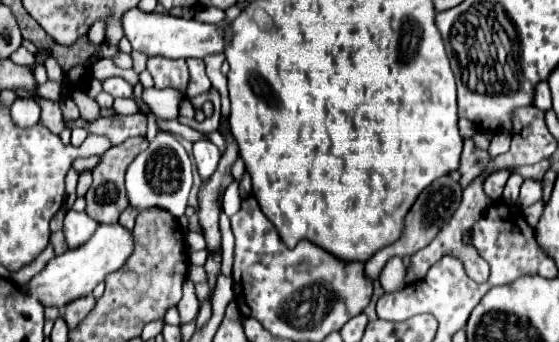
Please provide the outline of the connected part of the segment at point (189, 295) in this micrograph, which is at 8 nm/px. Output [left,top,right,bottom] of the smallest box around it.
[177,278,199,324]

